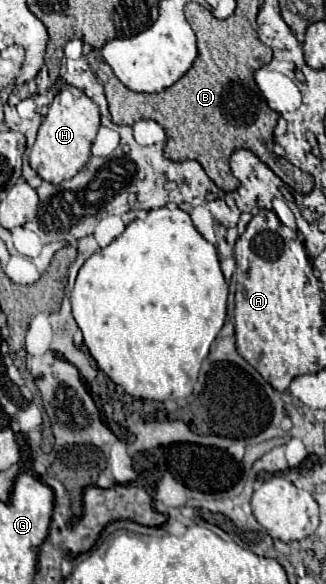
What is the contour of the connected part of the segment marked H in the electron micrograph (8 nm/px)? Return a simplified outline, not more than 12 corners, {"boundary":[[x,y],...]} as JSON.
{"boundary":[[80,89],[60,91],[30,149],[48,183],[90,159],[100,109]]}

